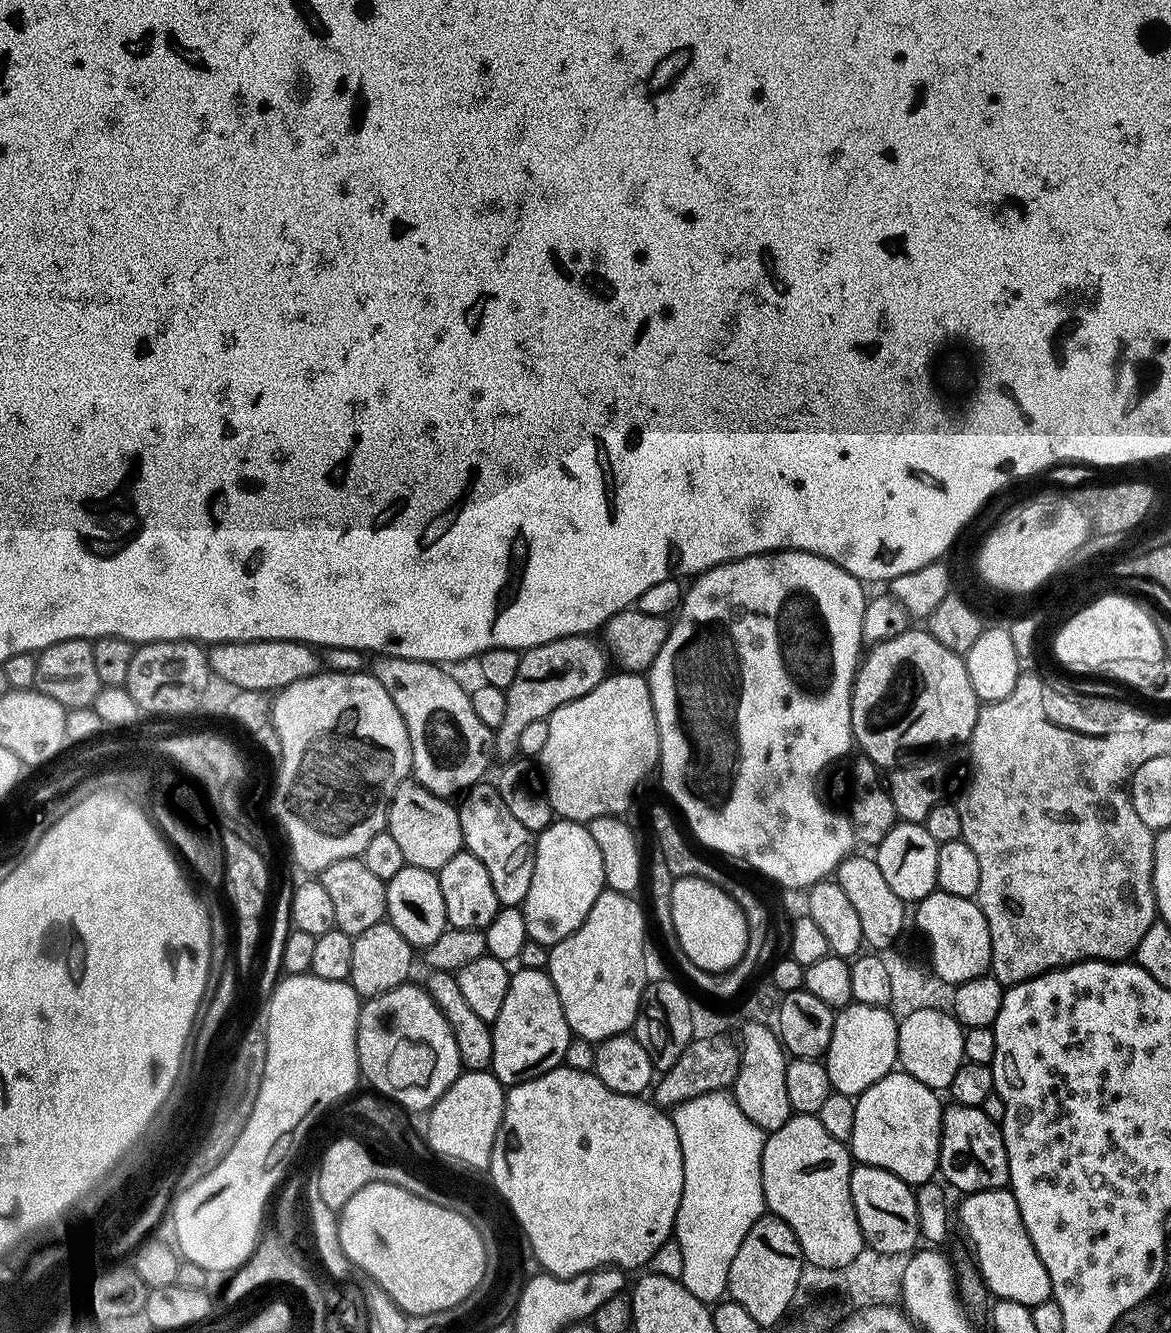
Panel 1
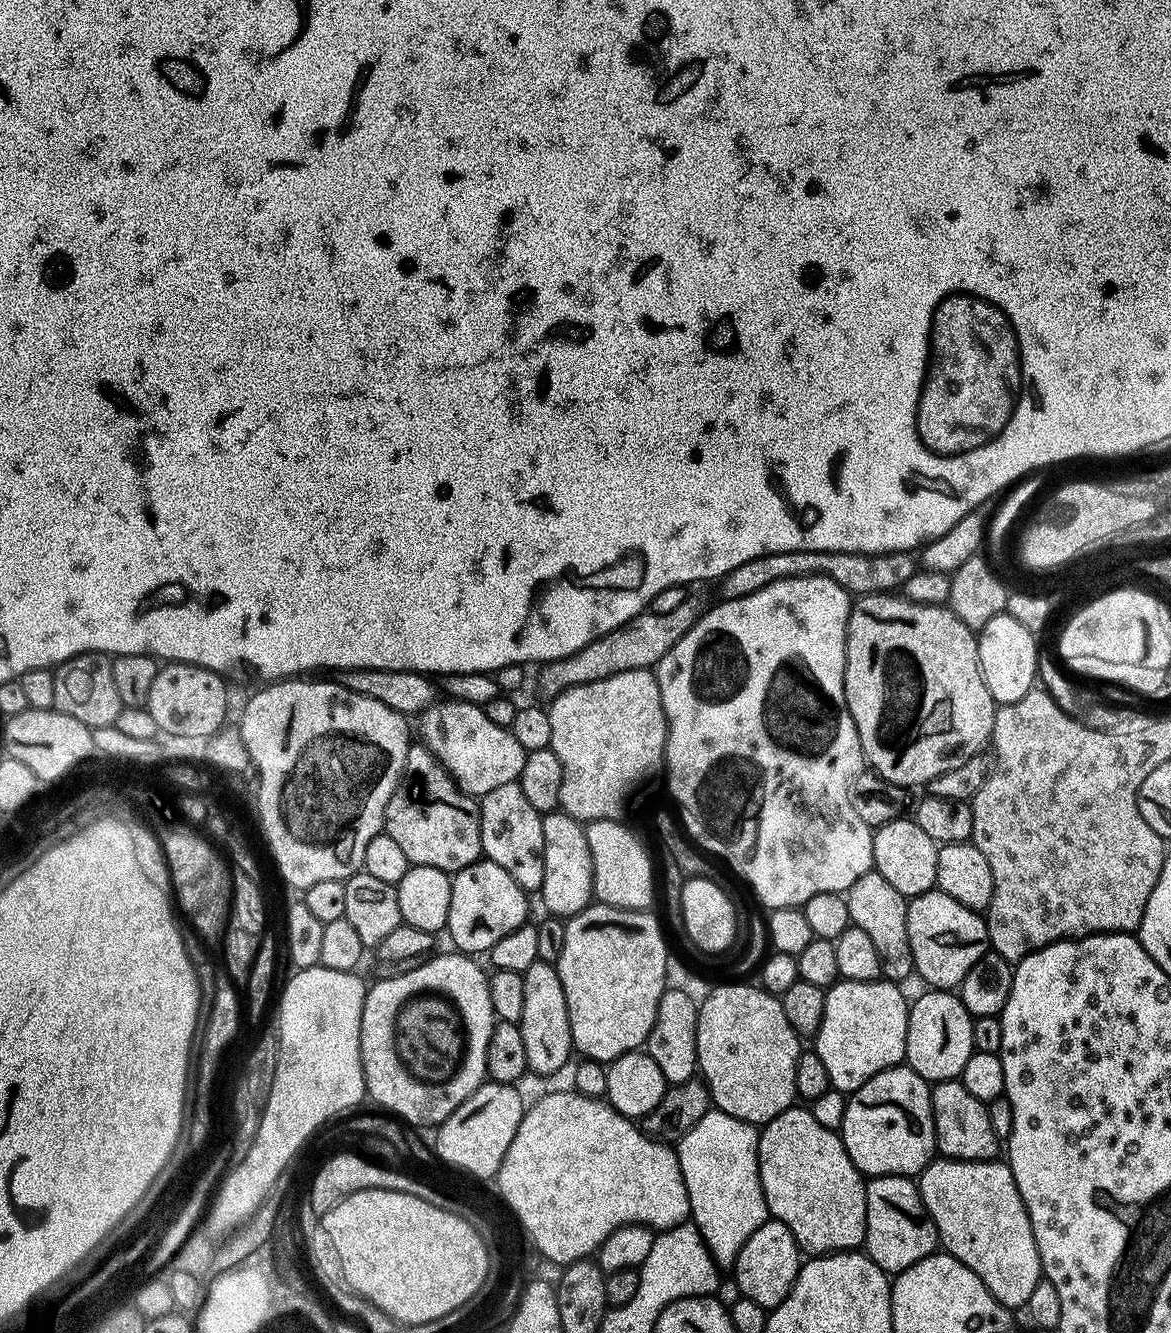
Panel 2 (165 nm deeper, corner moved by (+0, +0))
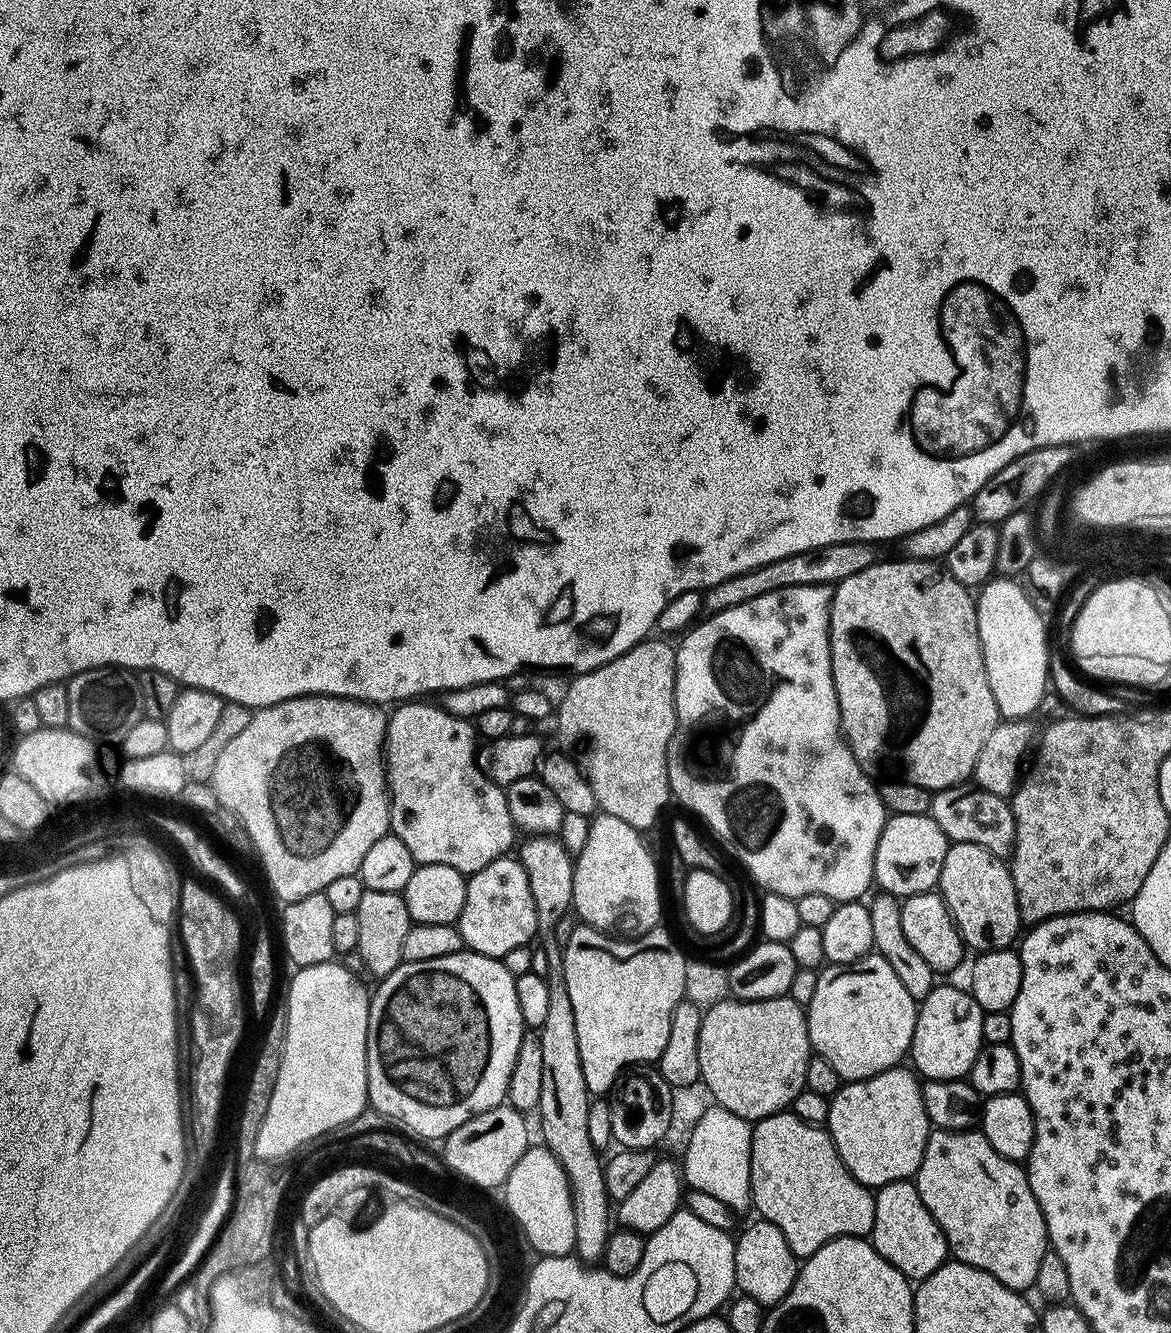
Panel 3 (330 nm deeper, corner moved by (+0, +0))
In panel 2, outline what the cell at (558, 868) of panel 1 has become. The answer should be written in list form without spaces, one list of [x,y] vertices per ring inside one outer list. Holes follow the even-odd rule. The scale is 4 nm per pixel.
[[[557,810],[543,820],[543,886],[540,898],[545,908],[556,916],[575,916],[588,907],[593,897],[593,862],[583,825]]]

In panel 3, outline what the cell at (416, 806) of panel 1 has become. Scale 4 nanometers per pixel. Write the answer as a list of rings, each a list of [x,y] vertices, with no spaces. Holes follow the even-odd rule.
[[[404,702],[395,709],[396,713],[388,716],[388,738],[386,741],[386,780],[390,785],[390,832],[398,837],[410,850],[410,854],[415,858],[417,865],[421,864],[441,864],[442,866],[454,866],[454,870],[471,874],[482,870],[482,866],[490,866],[499,856],[509,855],[508,847],[512,844],[512,812],[508,809],[509,797],[505,789],[497,784],[495,780],[489,778],[482,769],[476,765],[476,740],[478,733],[473,721],[463,720],[454,714],[447,712],[443,706],[436,708],[428,702]]]

